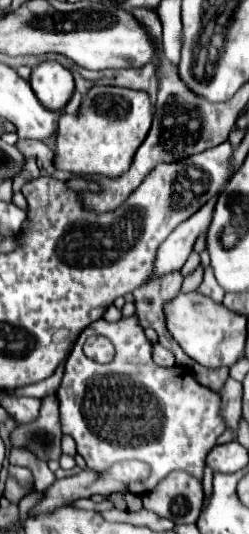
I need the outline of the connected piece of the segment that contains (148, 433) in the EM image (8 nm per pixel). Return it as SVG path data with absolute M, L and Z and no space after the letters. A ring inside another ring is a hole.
M134 315L122 317L116 323L98 319L80 333L66 359L64 377L56 395L60 401L62 431L74 437L76 449L84 457L88 469L102 473L108 471L112 463L126 459L138 459L152 467L152 475L146 481L130 485L130 491L136 495L152 491L172 471L186 471L202 481L204 457L228 427L220 415L220 393L200 385L186 367L160 367L152 361L152 343L146 339L144 329L138 327L138 319L134 319ZM90 335L106 335L112 341L116 349L114 361L102 365L82 353L82 345Z

